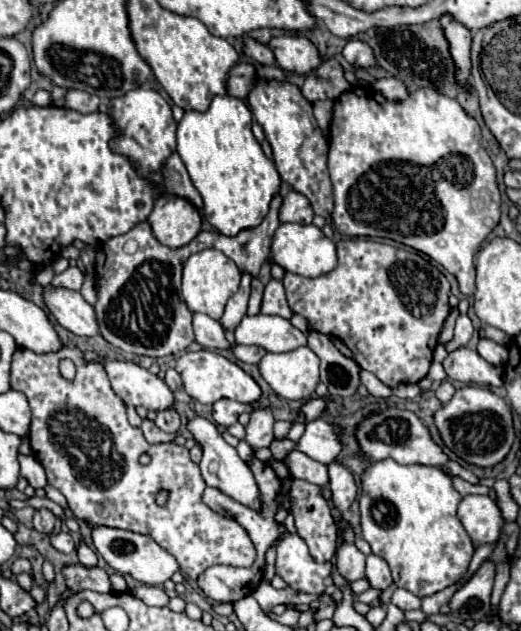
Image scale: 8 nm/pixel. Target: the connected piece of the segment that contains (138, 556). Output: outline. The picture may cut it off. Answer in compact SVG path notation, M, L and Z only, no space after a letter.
M96 525L92 529L94 529L92 539L94 539L98 553L118 573L128 573L144 585L164 585L164 581L168 581L178 571L176 559L148 535L140 535L140 533L124 531L124 529L96 527Z

